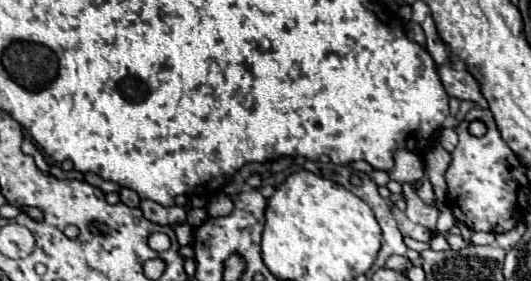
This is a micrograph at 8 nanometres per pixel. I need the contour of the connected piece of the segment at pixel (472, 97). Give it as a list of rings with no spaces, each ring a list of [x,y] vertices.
[[[438,67],[438,77],[448,91],[448,95],[456,99],[468,99],[482,109],[488,109],[488,101],[482,95],[480,83],[472,77],[470,71],[458,71],[452,67]]]

